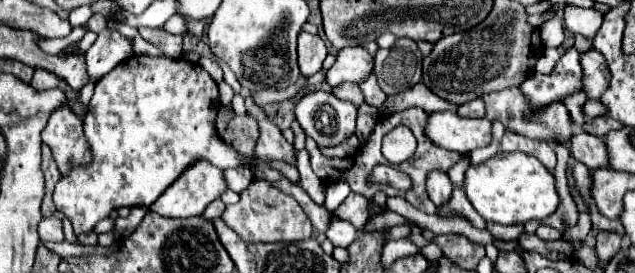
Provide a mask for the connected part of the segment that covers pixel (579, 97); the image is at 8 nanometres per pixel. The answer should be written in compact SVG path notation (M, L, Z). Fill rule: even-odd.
M580 89L580 91L576 91L576 95L568 95L568 99L564 99L564 105L566 105L566 109L570 111L570 117L578 123L578 125L582 125L584 123L584 115L582 115L582 105L586 103L586 99L584 99L584 89Z

